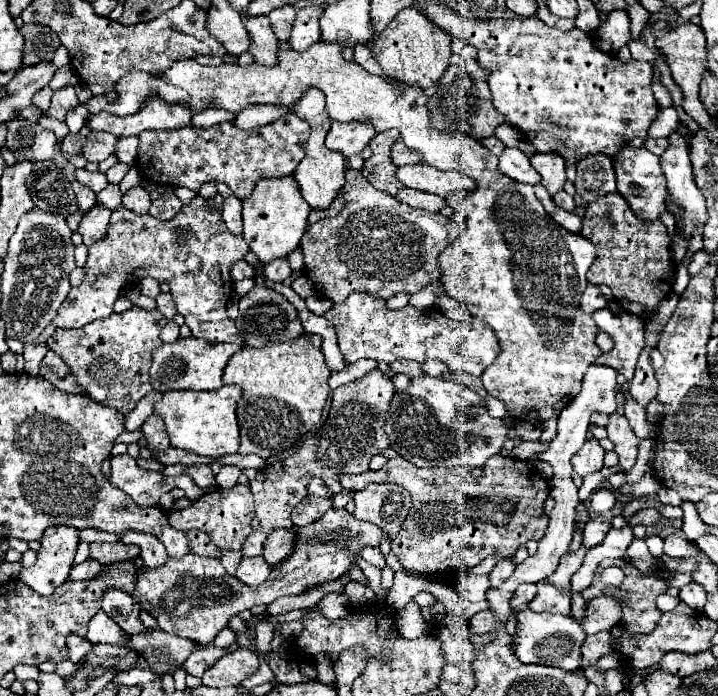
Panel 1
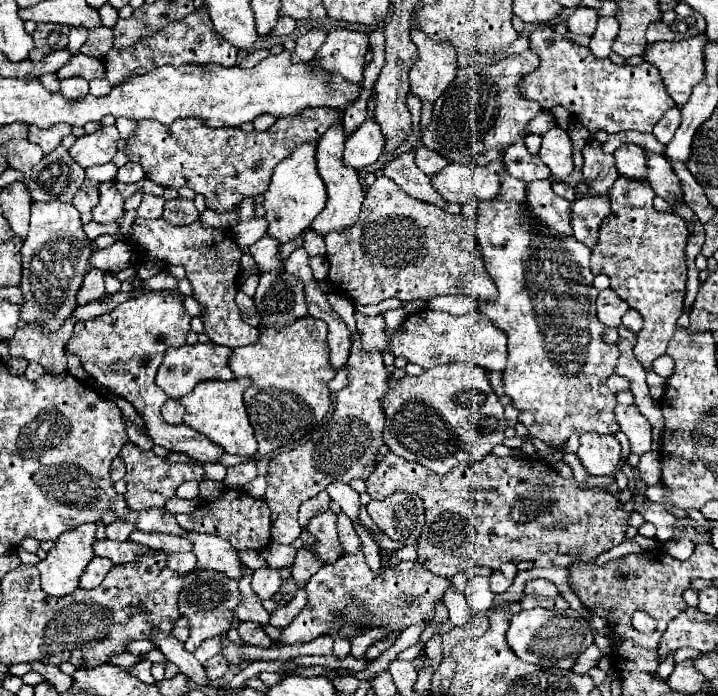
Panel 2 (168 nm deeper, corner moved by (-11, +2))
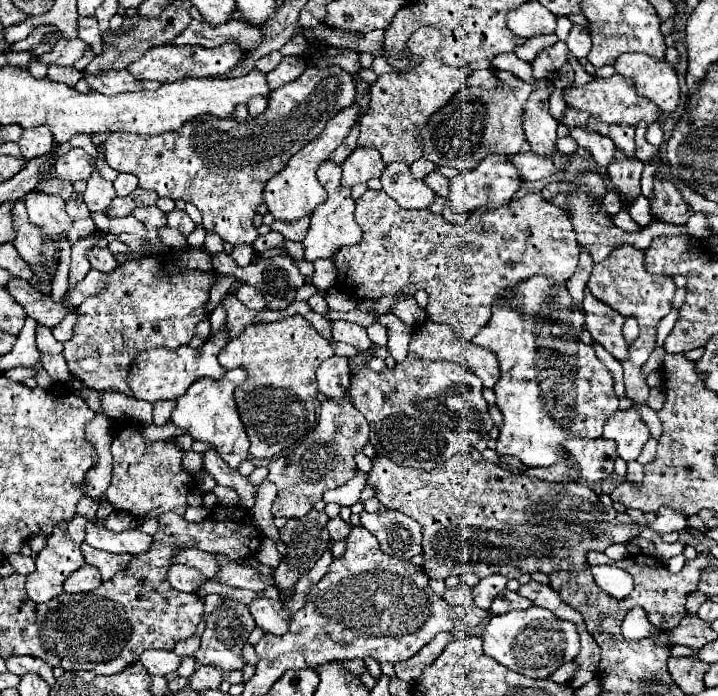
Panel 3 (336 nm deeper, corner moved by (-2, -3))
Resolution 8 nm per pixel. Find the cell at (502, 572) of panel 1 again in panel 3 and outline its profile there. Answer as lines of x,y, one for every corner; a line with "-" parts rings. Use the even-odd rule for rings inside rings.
491,574
483,580
479,580
479,584
473,588
475,606
479,606
483,610
489,610
493,598
505,588
505,584
507,584
507,578
501,576
501,574

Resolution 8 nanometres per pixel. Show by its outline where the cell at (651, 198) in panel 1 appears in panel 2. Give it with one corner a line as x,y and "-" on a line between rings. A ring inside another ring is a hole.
620,145
614,151
614,163
620,175
626,177
636,177
636,179
644,179
646,177
646,167
644,167
644,153
638,145

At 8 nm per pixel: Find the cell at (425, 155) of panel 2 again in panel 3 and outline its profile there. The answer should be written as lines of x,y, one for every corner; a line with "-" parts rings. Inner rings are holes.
439,170
429,172
429,174
425,176
425,184
427,184
429,188
433,188
433,192
435,192
437,196
441,196
441,198
445,198
445,196
449,194
449,182
447,182
447,178
445,178
443,174
439,174

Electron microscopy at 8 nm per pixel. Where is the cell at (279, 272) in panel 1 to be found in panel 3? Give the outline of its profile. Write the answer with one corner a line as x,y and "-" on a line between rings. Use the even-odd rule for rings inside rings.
347,358
325,360
317,370
317,384
319,384
319,392
325,394
327,398
335,398
335,400
343,398
351,384

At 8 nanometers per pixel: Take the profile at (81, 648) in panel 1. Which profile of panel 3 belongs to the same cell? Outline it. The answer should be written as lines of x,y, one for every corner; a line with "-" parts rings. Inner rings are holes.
192,635
186,640
179,641
174,647
173,652
178,656
191,656
193,657
195,652
199,649
200,638
196,635

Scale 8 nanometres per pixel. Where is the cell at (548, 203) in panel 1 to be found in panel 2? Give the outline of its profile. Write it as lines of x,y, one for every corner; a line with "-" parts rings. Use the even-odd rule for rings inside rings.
606,193
588,195
574,201
572,205
574,237
592,249
598,243
598,229
608,213
610,213
610,201

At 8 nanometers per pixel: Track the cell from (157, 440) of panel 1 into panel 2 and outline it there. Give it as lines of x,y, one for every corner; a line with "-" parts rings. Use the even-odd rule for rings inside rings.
168,399
162,407
162,419
170,425
178,425
182,423
182,415
184,415
184,407
180,405
178,399

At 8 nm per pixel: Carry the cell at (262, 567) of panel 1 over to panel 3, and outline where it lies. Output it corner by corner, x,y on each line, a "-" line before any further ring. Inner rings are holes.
257,596
251,604
247,604
251,616
255,618
257,626
263,628
265,632
271,634
285,634
287,626
289,626
289,618
291,614
287,610
283,610
283,604
279,600
267,598
267,596

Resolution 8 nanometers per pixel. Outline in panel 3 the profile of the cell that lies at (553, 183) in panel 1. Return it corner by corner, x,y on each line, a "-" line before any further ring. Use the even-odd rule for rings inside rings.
539,80
539,88
533,90
533,94
529,96
523,116
523,130
531,146
531,152
535,152
535,156
545,156
545,158
551,158
557,152
555,130
559,122
549,114
549,104
547,104
551,86
553,86
551,80

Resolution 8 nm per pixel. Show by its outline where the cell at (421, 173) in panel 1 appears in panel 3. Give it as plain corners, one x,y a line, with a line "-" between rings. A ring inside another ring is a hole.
487,156
479,162
479,166
471,172
457,174
449,180
449,196
445,198
453,212
473,212
483,206
499,206
513,198
521,184
519,172
511,166
507,156

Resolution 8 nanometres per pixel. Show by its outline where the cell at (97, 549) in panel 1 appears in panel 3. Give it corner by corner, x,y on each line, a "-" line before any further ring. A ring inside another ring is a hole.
87,542
81,544
81,552
85,556
85,562
99,568
103,580
109,580
111,576
115,576
119,570
123,570
131,556
129,554
109,554
109,552
101,552
101,550
95,550
91,548

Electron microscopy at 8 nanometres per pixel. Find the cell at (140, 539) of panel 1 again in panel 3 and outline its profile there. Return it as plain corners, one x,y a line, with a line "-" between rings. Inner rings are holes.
171,564
169,568
169,584
179,592
195,592
203,582
205,582
205,576
191,566

